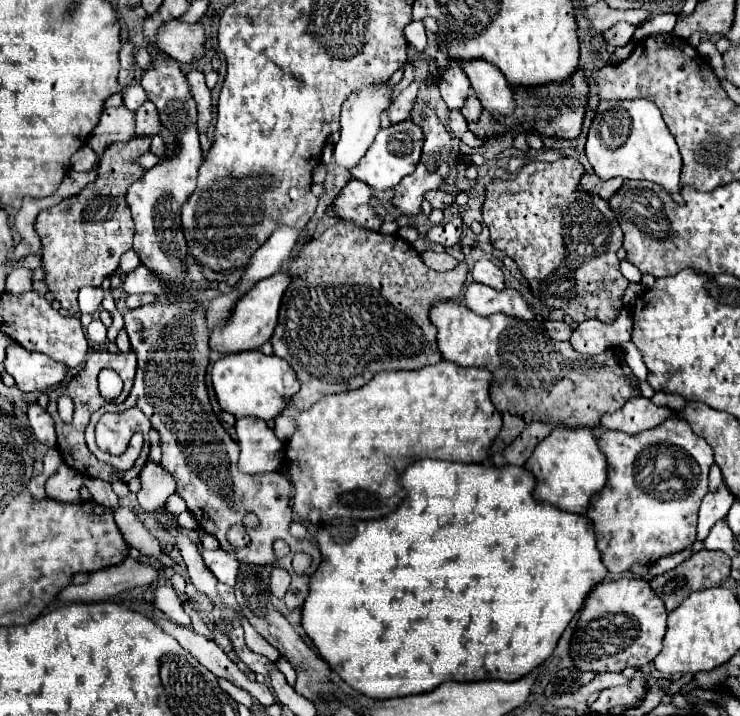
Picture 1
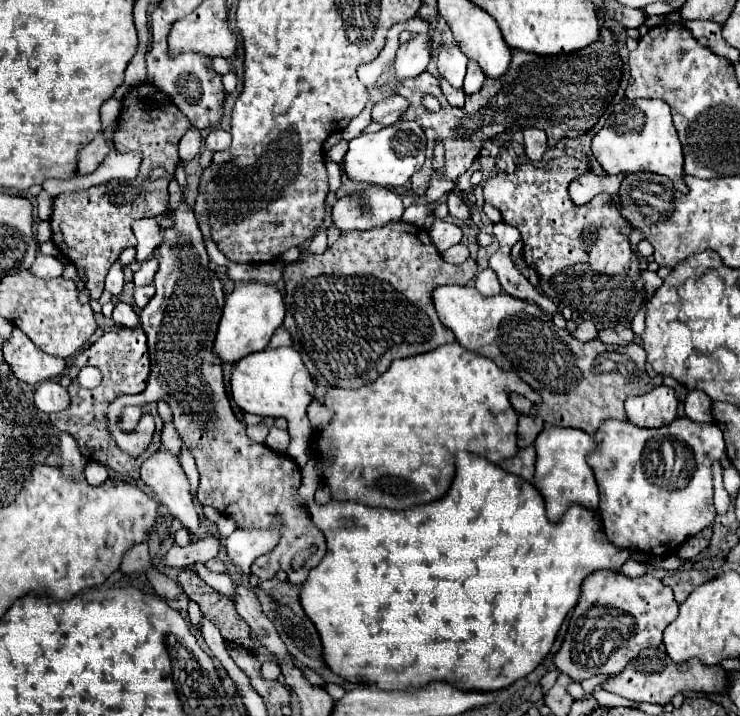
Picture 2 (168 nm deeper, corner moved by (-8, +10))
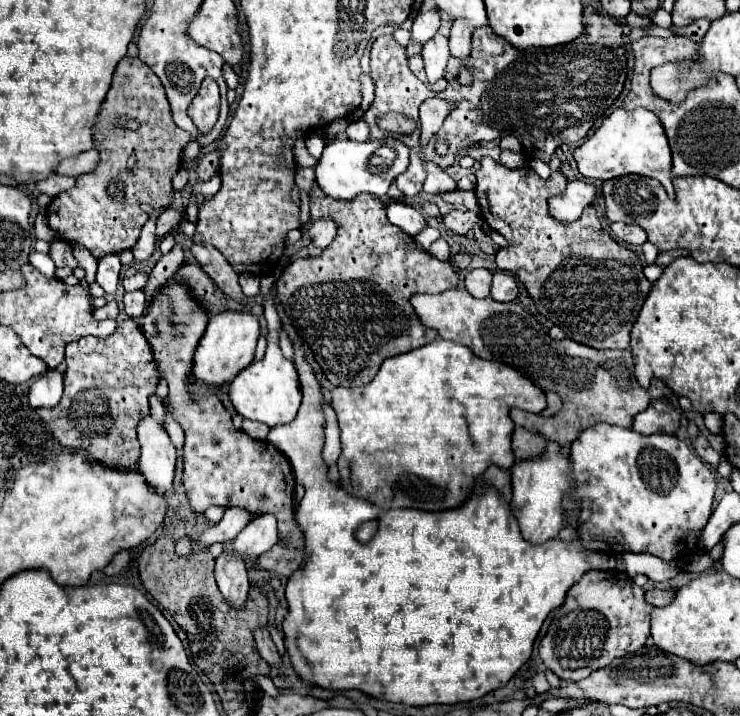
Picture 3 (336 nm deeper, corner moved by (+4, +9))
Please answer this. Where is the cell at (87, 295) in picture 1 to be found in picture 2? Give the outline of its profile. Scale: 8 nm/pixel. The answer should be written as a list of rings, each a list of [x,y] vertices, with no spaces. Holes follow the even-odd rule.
[[[116,261],[106,275],[106,287],[104,289],[110,291],[112,295],[120,295],[122,287],[124,287],[124,267],[120,261]]]

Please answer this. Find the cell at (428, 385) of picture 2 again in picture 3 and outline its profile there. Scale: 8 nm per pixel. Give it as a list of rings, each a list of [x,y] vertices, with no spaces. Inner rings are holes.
[[[436,338],[428,346],[384,360],[374,380],[360,388],[334,388],[330,406],[340,422],[340,486],[350,496],[364,498],[380,510],[420,508],[436,512],[462,504],[476,478],[492,462],[506,470],[514,464],[510,450],[514,424],[508,418],[508,410],[516,406],[528,412],[542,412],[546,398],[542,390],[536,390],[536,386],[510,366],[482,360],[462,344]]]

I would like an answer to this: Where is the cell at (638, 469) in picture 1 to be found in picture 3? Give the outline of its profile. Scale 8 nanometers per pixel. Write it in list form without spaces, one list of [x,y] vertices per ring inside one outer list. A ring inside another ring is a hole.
[[[596,422],[572,442],[570,458],[574,468],[574,491],[564,497],[562,507],[566,515],[571,515],[578,505],[581,507],[576,518],[566,519],[565,527],[558,535],[561,540],[569,542],[580,538],[584,548],[596,552],[600,550],[610,556],[624,552],[648,552],[660,556],[662,560],[674,560],[684,552],[696,550],[700,532],[710,518],[716,478],[714,472],[692,454],[686,442],[674,434],[644,436],[630,428]]]

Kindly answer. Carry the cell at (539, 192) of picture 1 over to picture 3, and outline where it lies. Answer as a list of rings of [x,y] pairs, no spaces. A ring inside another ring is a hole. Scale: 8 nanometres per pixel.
[[[482,158],[480,168],[476,170],[476,196],[480,202],[480,212],[486,224],[502,234],[510,246],[496,252],[496,264],[500,270],[508,270],[526,286],[530,298],[534,300],[540,314],[550,318],[560,326],[568,338],[586,344],[590,348],[628,348],[630,346],[630,328],[636,322],[636,316],[652,288],[652,284],[642,274],[640,258],[622,248],[616,240],[606,236],[598,220],[596,208],[590,204],[584,208],[582,218],[574,222],[556,222],[548,212],[548,198],[561,194],[568,183],[568,178],[558,170],[552,172],[548,180],[542,180],[532,168],[504,168],[492,158]]]

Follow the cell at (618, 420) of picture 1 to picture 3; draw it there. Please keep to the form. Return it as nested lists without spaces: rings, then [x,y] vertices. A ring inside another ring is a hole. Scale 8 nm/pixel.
[[[660,398],[660,410],[650,404],[646,410],[638,412],[632,422],[632,430],[640,434],[656,434],[656,432],[666,432],[674,434],[680,426],[680,414],[672,408],[668,400]]]

